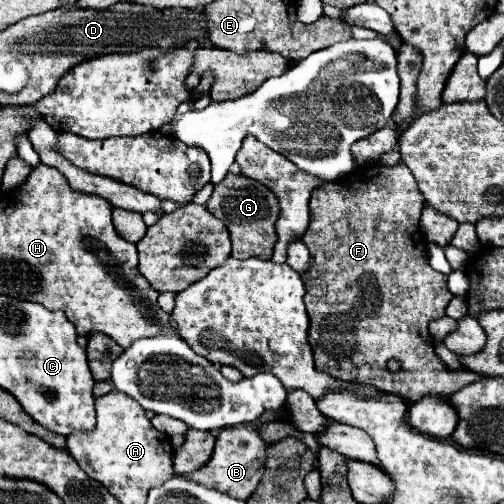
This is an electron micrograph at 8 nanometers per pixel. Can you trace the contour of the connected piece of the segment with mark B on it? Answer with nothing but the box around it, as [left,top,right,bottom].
[184,409,290,501]

